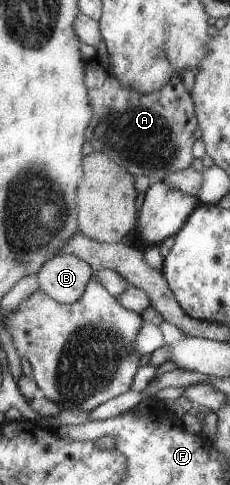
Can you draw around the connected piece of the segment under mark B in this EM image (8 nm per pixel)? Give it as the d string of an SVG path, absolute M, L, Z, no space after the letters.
M55 255L37 273L41 290L56 301L71 304L83 296L93 272L87 261L75 255Z

